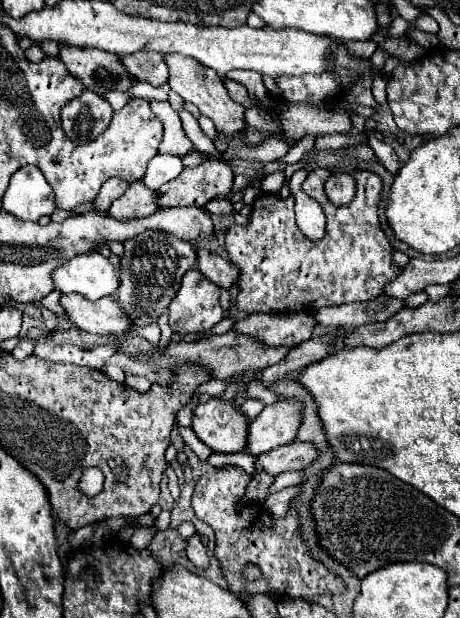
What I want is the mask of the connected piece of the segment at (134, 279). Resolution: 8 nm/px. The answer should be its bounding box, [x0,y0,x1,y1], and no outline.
[116,231,196,327]

